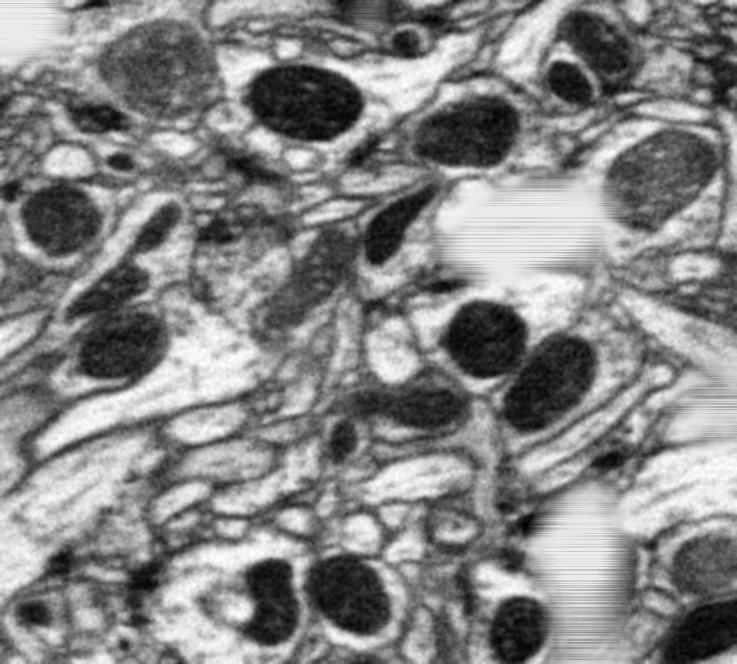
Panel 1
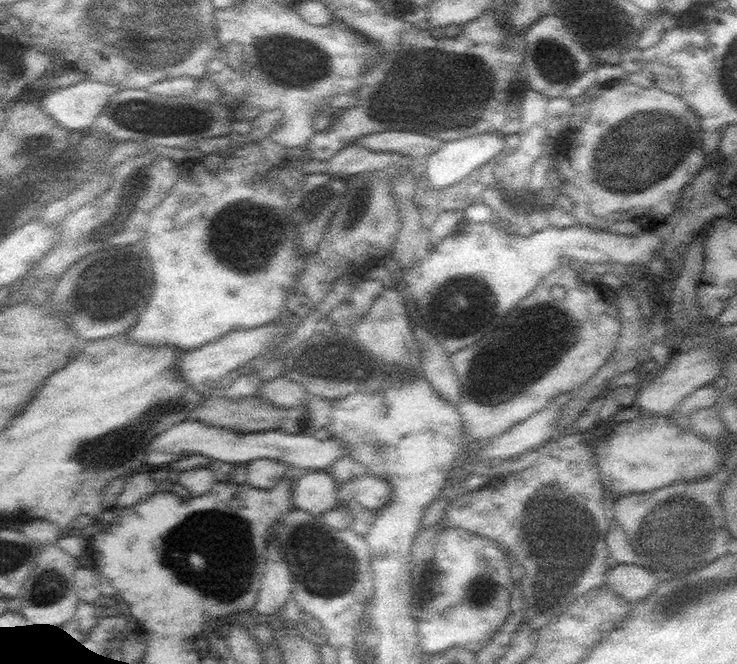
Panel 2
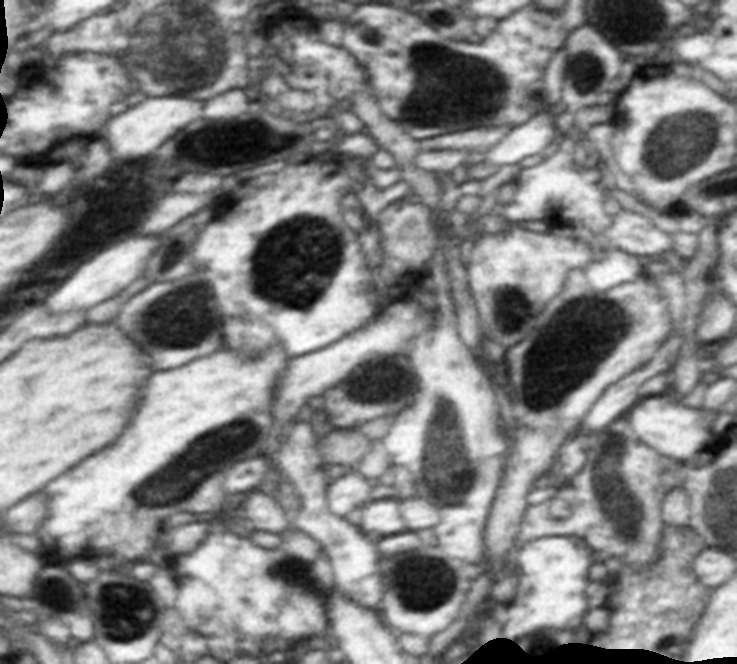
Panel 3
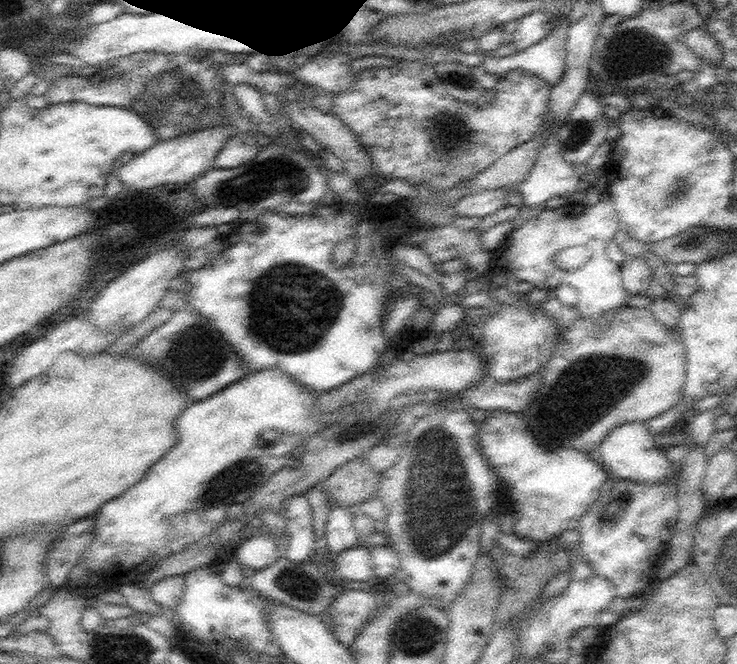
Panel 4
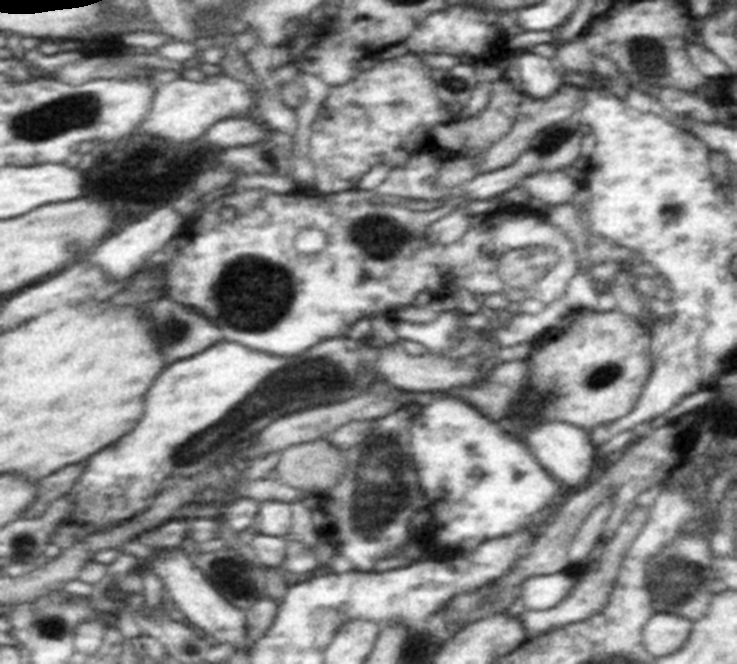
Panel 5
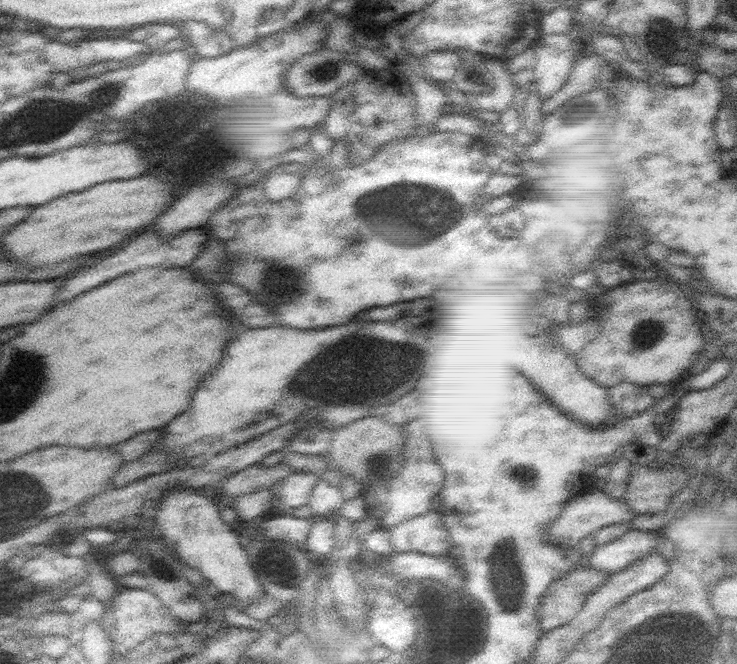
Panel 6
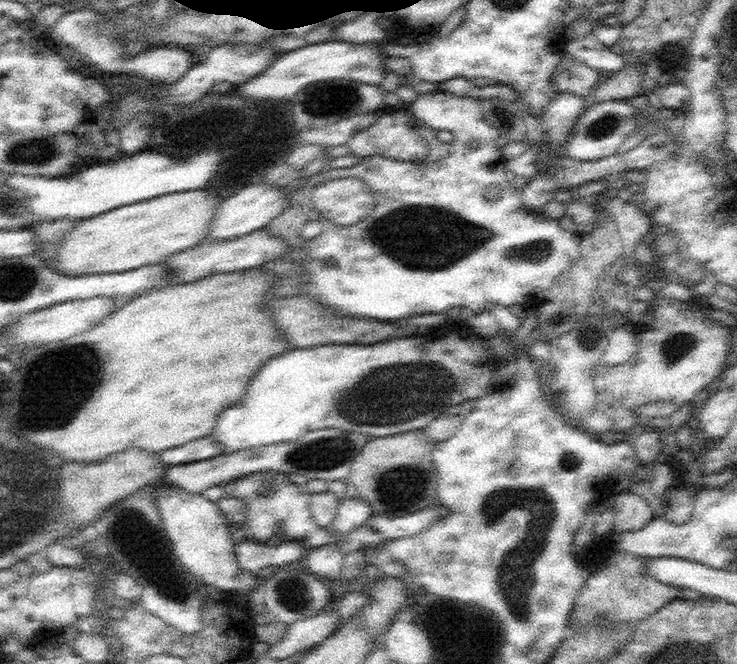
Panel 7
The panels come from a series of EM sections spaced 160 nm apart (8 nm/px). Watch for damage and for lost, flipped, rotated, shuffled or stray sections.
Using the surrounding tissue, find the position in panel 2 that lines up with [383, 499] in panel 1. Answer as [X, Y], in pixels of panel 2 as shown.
[347, 461]

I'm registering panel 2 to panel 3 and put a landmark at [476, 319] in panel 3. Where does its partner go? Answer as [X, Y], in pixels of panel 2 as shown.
[431, 314]

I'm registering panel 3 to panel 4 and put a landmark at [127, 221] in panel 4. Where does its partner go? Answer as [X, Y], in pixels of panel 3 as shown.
[136, 174]

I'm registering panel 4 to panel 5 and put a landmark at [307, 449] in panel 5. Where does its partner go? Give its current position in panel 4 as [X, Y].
[367, 463]

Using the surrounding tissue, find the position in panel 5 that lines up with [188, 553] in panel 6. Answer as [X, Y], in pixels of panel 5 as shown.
[144, 565]

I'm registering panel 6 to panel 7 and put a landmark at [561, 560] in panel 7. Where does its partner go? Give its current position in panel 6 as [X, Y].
[546, 536]

